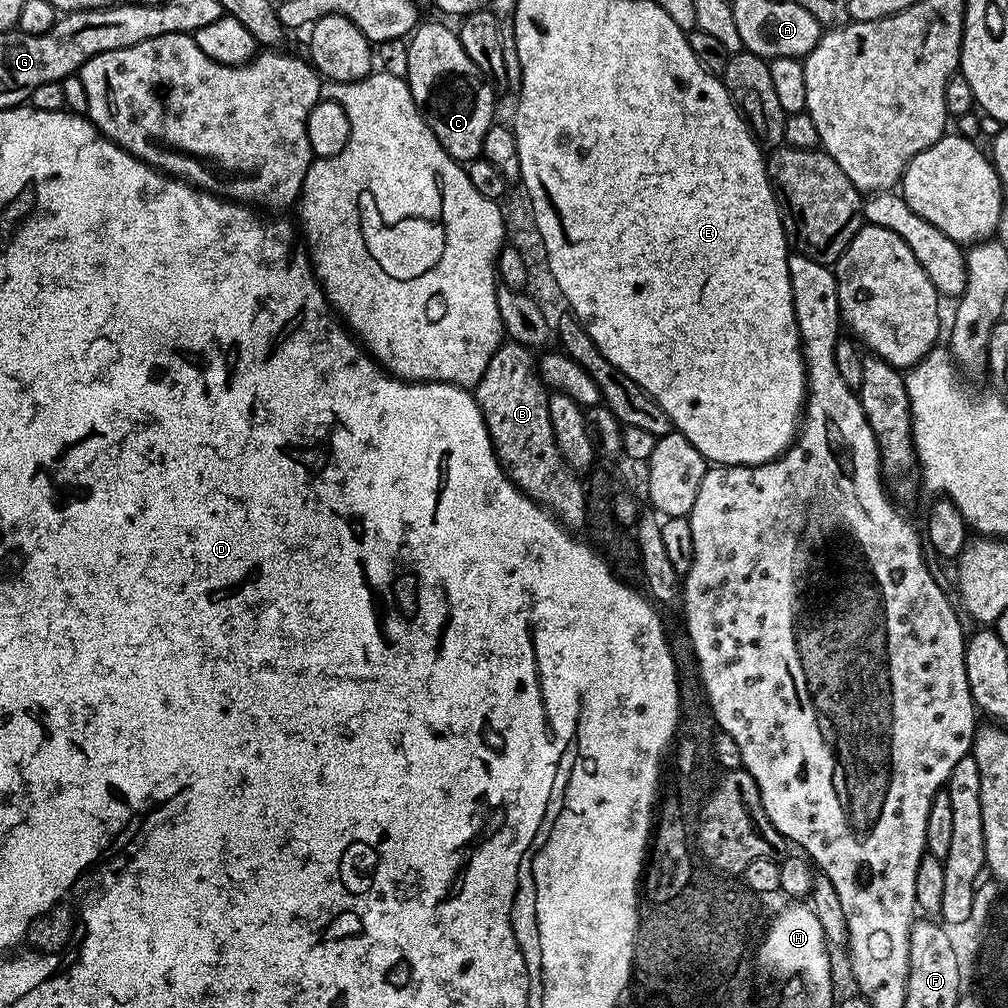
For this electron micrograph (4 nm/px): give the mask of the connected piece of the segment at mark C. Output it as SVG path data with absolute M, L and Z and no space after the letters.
M436 20L421 23L407 44L408 89L434 138L438 138L442 150L454 161L469 162L479 157L484 150L486 130L494 122L492 111L496 108L497 93L492 85L474 66L470 54L466 54L459 35Z

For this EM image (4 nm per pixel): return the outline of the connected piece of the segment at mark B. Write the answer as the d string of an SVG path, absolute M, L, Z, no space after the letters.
M511 342L501 343L500 349L494 354L494 358L490 358L490 366L486 366L486 374L482 374L482 378L476 383L474 395L484 415L484 421L488 427L488 433L492 439L496 457L500 459L500 465L503 466L504 471L508 473L508 476L516 484L516 487L522 489L531 500L535 500L536 503L541 504L543 508L547 508L565 528L569 530L580 530L576 528L583 529L588 519L588 493L586 491L586 484L583 479L579 480L579 478L576 477L579 476L577 469L571 468L571 466L565 462L563 454L558 450L558 442L554 442L554 430L550 426L550 410L548 409L550 392L549 389L545 388L544 381L540 379L538 360L534 355L533 349L526 347L525 344L514 344Z

